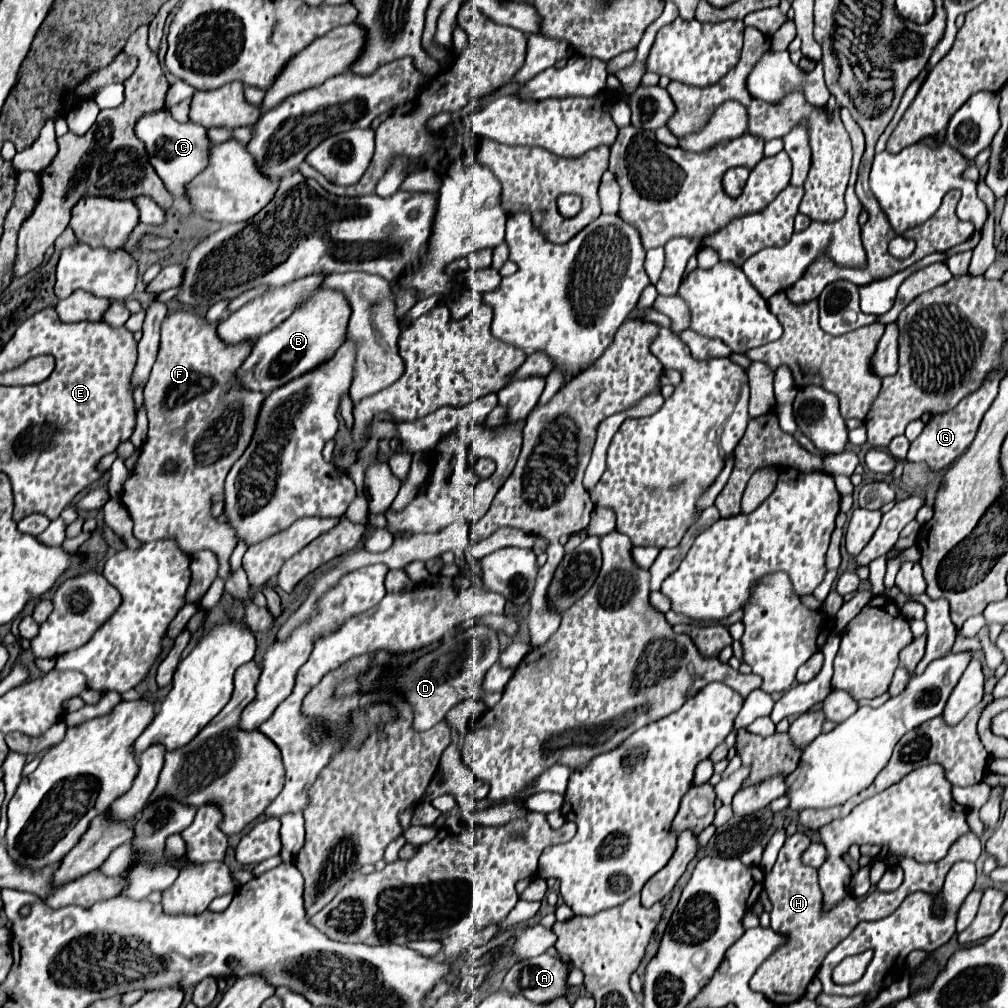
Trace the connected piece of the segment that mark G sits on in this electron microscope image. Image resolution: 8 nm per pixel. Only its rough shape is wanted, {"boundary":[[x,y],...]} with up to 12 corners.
{"boundary":[[1005,372],[931,416],[909,462],[947,468],[973,442]]}

